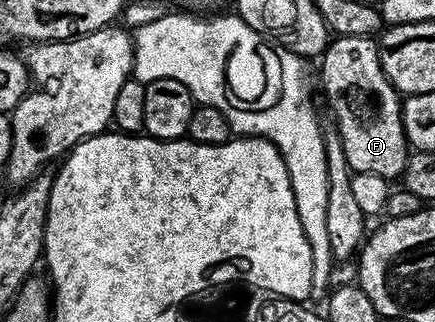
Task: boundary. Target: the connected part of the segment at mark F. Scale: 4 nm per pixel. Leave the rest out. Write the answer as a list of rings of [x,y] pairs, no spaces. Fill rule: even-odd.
[[[335,36],[321,56],[323,92],[331,107],[333,127],[340,134],[341,146],[352,173],[377,174],[391,182],[402,177],[409,145],[403,129],[400,93],[389,82],[379,61],[379,46],[372,37]]]

